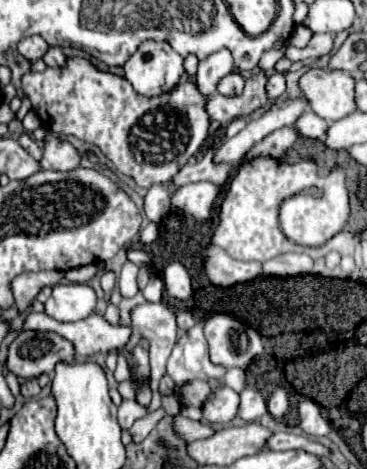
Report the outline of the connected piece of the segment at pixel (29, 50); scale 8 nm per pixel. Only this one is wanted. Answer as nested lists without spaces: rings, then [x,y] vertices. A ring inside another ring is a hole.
[[[28,36],[28,38],[18,42],[18,52],[30,62],[42,58],[48,52],[48,48],[50,48],[48,42],[44,38],[40,38],[40,36]]]

